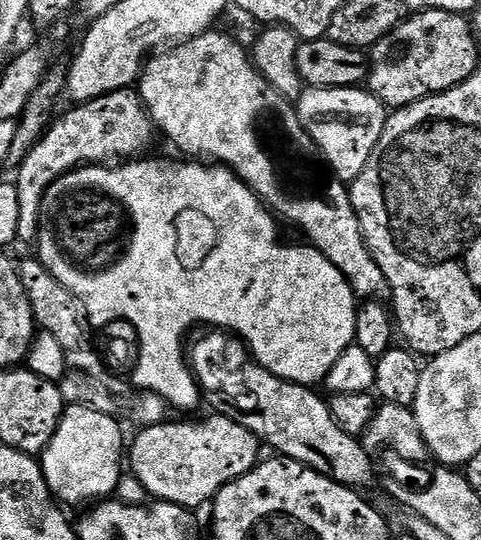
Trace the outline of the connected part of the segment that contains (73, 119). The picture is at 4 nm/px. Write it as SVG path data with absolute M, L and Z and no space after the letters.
M135 89L115 90L109 94L103 94L101 98L92 98L89 102L81 102L71 108L73 110L66 111L64 115L61 113L53 121L47 132L40 138L40 143L27 154L23 164L18 167L16 183L19 188L22 214L24 215L22 234L25 239L37 237L40 228L40 202L44 199L44 194L50 188L50 184L58 181L63 174L70 173L78 166L104 164L109 160L139 159L151 151L148 149L151 148L152 141L158 138L156 124L148 115L148 109L145 108L144 101L140 99L140 95Z

